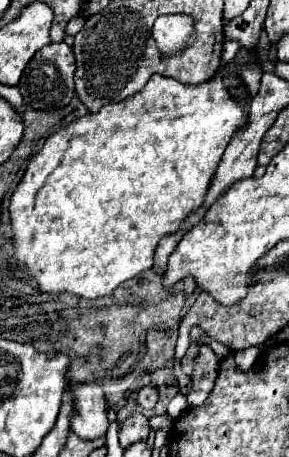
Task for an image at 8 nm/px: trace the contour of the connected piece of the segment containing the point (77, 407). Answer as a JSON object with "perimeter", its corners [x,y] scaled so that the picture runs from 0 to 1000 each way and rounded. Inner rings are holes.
{"perimeter":[[[263,838],[249,943],[284,961],[318,965],[367,952],[374,926],[353,847],[339,838]]]}

